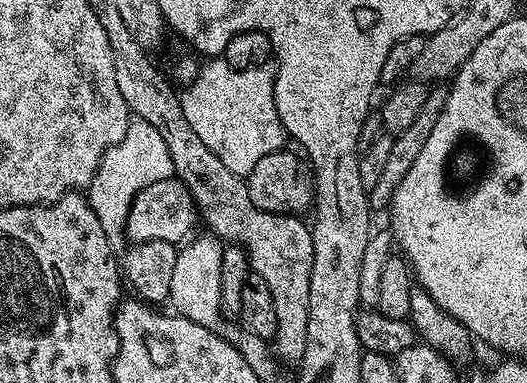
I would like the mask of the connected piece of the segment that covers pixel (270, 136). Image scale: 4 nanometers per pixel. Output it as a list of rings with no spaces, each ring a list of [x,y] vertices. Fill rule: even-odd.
[[[267,64],[245,72],[225,73],[219,78],[214,74],[199,73],[196,87],[202,110],[194,110],[194,94],[190,88],[181,91],[184,120],[188,120],[192,132],[200,136],[201,143],[220,156],[223,167],[229,173],[231,170],[234,174],[245,176],[256,168],[260,159],[283,149],[288,142],[274,103],[276,70],[273,65]]]

